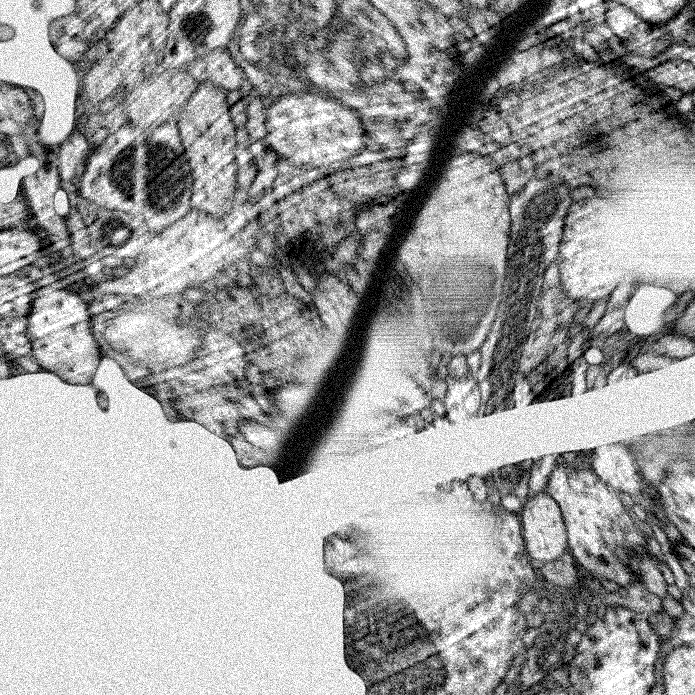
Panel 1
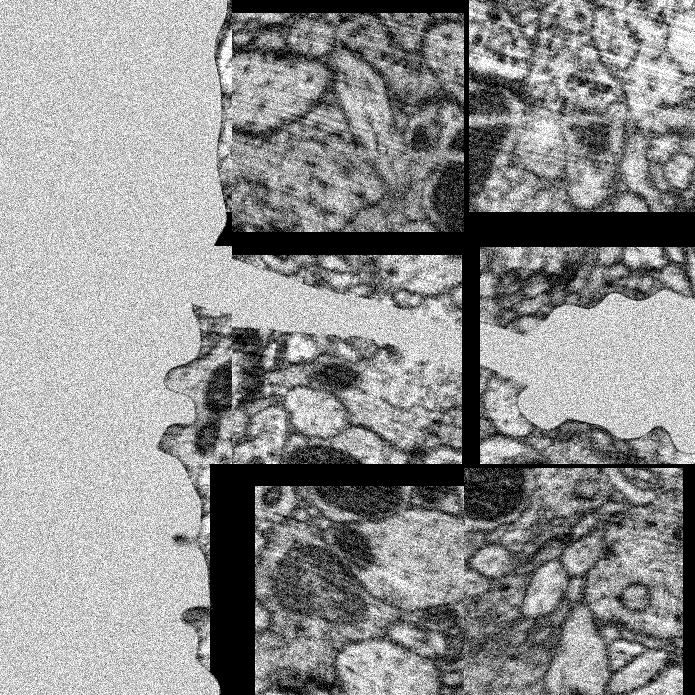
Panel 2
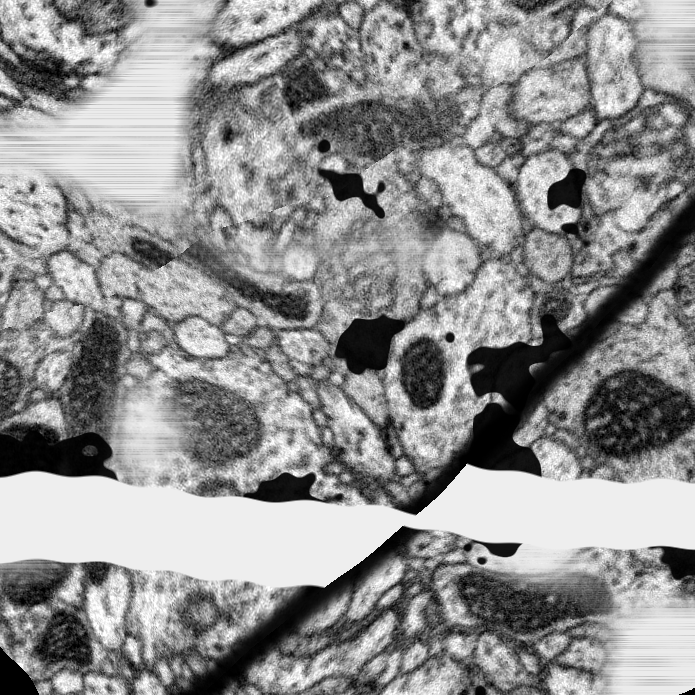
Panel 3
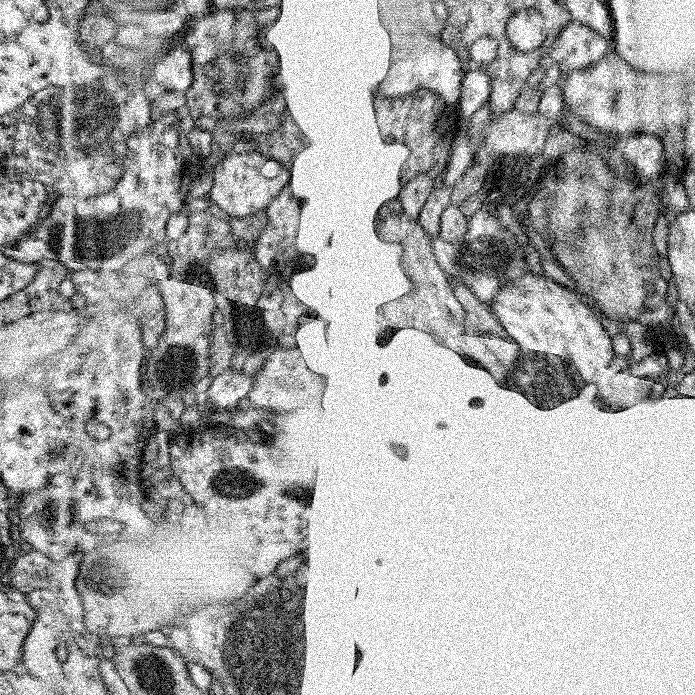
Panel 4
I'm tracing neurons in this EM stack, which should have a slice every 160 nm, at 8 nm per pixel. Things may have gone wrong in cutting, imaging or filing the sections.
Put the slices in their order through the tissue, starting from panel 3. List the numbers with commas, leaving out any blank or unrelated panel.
3, 1, 2, 4

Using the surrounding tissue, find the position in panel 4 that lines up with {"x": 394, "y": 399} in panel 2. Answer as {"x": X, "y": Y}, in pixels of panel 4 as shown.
{"x": 222, "y": 288}

